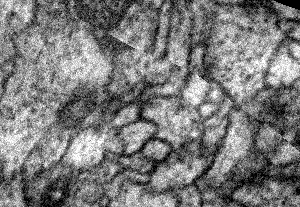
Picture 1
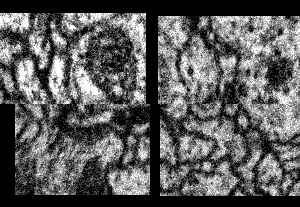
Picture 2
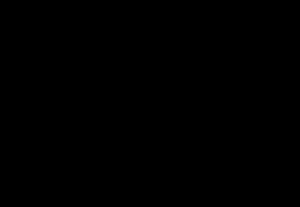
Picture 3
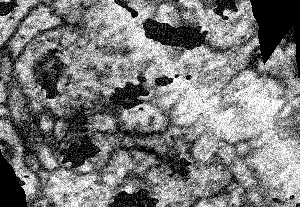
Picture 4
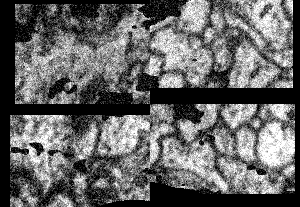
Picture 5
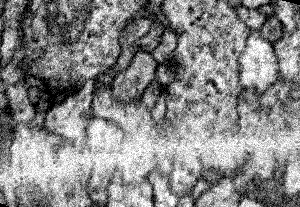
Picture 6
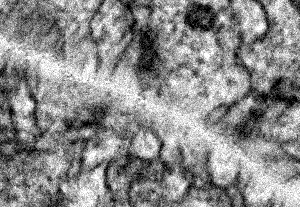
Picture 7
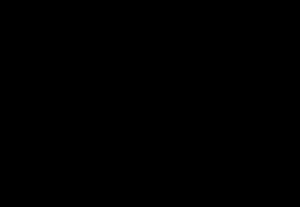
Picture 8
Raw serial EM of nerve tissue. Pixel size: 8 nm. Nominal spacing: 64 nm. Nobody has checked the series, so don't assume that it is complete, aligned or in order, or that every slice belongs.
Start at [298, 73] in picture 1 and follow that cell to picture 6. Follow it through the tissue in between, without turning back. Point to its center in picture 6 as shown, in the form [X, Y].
[259, 66]

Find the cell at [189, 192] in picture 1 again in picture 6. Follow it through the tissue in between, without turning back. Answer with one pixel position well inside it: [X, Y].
[166, 203]

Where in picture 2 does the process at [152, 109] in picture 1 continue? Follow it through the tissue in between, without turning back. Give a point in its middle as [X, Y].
[231, 143]

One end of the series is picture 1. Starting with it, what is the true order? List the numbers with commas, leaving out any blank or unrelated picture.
1, 5, 6, 2, 7, 4

